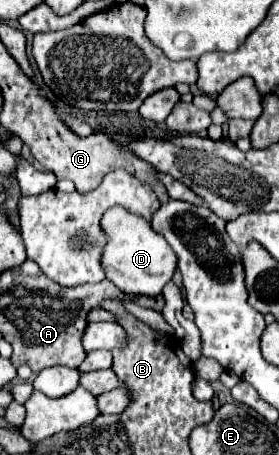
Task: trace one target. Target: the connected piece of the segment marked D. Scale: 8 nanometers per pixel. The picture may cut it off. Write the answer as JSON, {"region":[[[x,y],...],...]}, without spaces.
{"region":[[[111,207],[101,219],[101,227],[107,233],[107,245],[101,259],[107,279],[127,295],[161,295],[177,269],[177,257],[169,243],[157,235],[143,217],[133,215],[123,207]]]}

